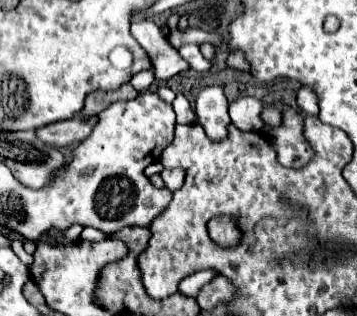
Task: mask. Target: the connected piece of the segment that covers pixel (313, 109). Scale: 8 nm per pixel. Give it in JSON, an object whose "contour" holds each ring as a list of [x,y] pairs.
{"contour":[[[301,87],[297,92],[297,107],[303,115],[317,115],[317,97],[309,87]]]}

